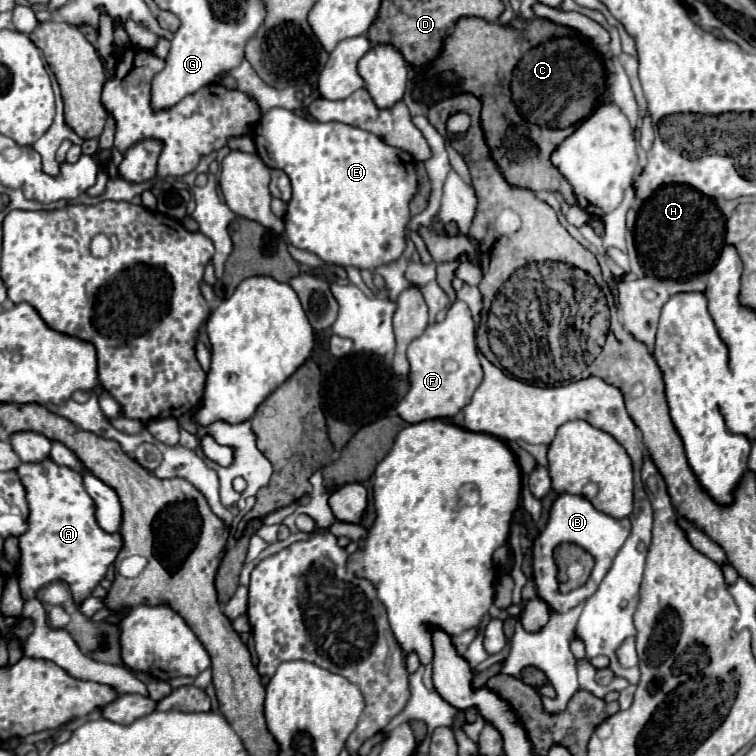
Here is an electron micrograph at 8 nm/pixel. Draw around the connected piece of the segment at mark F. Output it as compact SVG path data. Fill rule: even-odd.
M455 301L447 311L447 319L429 325L421 337L413 339L407 347L409 359L409 391L397 405L397 413L407 423L419 423L425 419L451 419L479 387L483 369L479 365L475 347L475 323L467 303Z

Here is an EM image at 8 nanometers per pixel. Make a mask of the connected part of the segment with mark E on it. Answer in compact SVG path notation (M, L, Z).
M279 107L269 109L267 113L261 115L259 123L253 129L253 141L255 141L255 147L257 147L257 155L263 159L263 163L267 167L275 167L275 169L285 171L287 177L291 179L293 197L291 197L291 201L287 205L285 227L287 227L287 239L291 241L293 247L303 249L303 251L309 251L309 253L315 253L317 257L321 257L327 263L335 263L335 265L341 265L341 267L353 265L357 269L375 269L377 265L385 265L385 263L395 261L403 253L403 249L405 249L405 227L407 227L407 223L411 219L409 201L411 201L411 197L417 191L417 177L415 177L413 157L407 151L397 149L397 147L391 147L391 145L385 145L377 135L373 135L369 131L363 131L359 127L351 127L351 125L345 125L345 123L339 123L339 121L321 123L321 121L313 121L313 119L295 115L293 111L279 109Z

